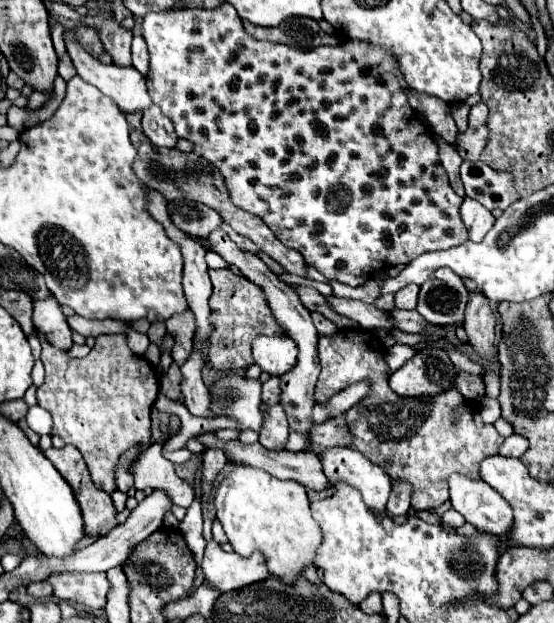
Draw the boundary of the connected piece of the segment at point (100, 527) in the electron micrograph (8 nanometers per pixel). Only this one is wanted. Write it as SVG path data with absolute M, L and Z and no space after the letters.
M64 445L62 449L50 447L50 449L44 451L44 455L54 463L54 467L60 471L60 475L72 487L74 497L76 497L82 513L84 513L84 535L86 537L104 537L104 535L108 535L108 531L112 527L116 527L116 507L114 507L110 495L94 485L94 481L88 473L84 457L80 457L80 451L74 445Z

